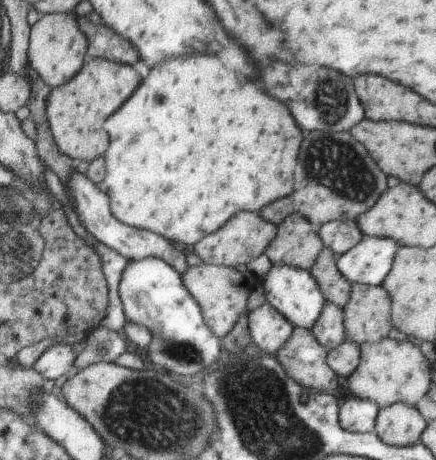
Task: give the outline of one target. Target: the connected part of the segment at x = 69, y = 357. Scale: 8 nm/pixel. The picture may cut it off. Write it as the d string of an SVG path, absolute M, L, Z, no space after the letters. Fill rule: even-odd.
M59 342L48 347L36 360L34 367L47 379L58 380L62 374L71 375L75 370L75 362L79 357L73 345Z

